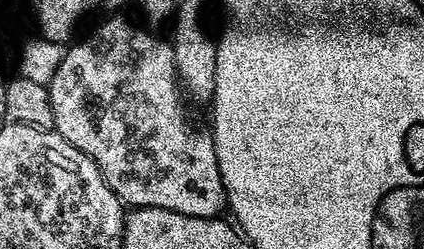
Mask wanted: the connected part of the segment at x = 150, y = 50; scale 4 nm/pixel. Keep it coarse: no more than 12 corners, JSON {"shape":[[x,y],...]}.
{"shape":[[111,17],[68,48],[54,132],[131,207],[219,217],[175,47]]}

